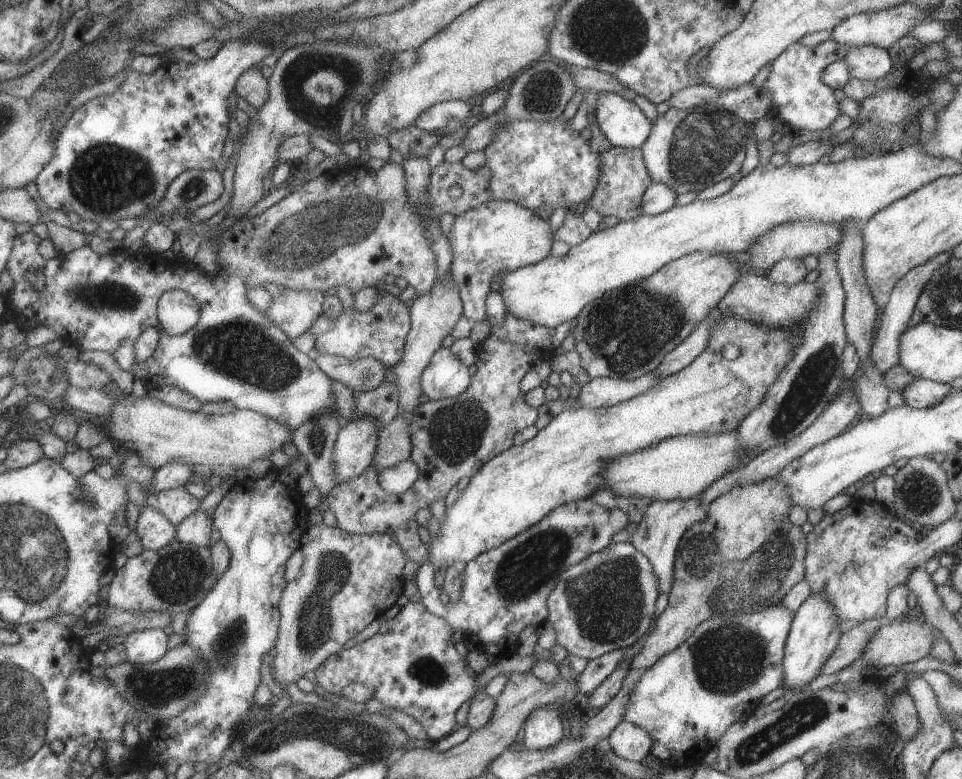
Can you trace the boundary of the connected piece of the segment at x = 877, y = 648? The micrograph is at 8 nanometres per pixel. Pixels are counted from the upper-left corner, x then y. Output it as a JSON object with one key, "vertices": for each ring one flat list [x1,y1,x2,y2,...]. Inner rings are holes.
{"vertices":[[885,621,868,638,859,658,877,667,915,662,929,654,933,629,919,621]]}

